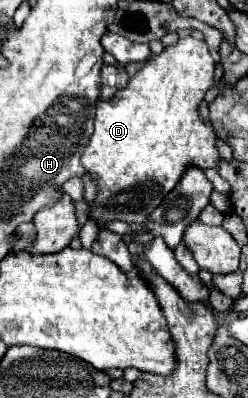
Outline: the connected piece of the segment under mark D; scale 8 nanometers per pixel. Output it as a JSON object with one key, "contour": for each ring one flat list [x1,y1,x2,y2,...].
{"contour":[[185,37,171,47,165,47,163,53,155,55,137,75,131,77,123,91,117,91,109,101,97,103,95,131,81,155,81,165,99,185,99,193,89,205,87,219,93,219,99,227,111,221,143,223,143,219,147,219,147,215,179,183,189,167,199,167,205,171,219,163,215,131,211,123,201,121,197,113,203,95,209,87,213,87,213,71,215,63,207,51,205,41]]}

